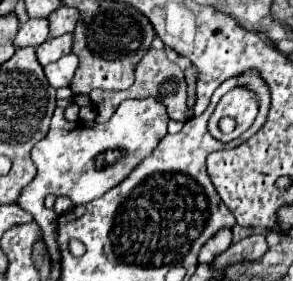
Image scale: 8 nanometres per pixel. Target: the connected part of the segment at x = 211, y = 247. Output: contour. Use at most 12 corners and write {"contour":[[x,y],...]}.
{"contour":[[220,230],[200,250],[198,262],[212,262],[232,244],[232,232]]}

